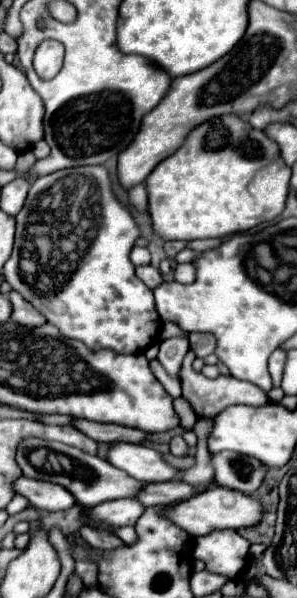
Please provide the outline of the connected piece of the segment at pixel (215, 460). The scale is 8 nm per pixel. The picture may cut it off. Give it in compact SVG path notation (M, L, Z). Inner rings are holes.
M227 450L211 454L211 464L215 470L215 482L219 486L233 488L243 494L253 494L267 472L267 466L263 466L259 460Z

